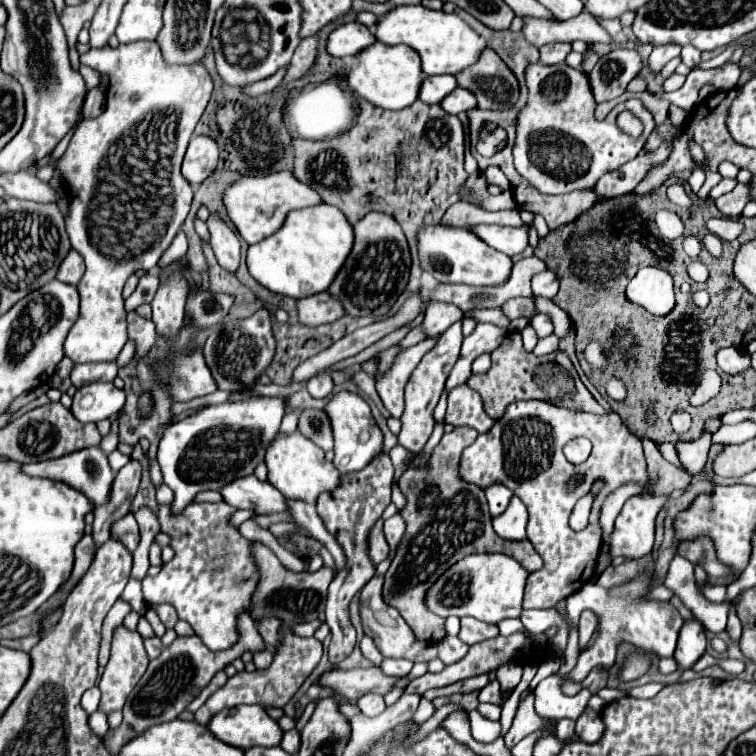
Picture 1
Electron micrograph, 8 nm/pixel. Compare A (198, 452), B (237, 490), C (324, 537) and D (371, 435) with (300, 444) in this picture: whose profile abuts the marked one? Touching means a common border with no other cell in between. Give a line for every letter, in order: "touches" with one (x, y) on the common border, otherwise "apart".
A: touches (269, 447)
B: touches (277, 489)
C: touches (301, 499)
D: touches (335, 467)

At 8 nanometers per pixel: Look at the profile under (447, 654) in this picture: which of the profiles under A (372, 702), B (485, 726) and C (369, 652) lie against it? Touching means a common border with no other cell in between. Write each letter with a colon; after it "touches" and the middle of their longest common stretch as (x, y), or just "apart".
A: apart
B: apart
C: apart

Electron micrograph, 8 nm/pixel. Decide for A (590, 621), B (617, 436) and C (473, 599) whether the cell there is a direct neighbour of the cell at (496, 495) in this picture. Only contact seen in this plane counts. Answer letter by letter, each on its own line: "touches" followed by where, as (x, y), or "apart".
A: apart
B: touches (501, 484)
C: apart

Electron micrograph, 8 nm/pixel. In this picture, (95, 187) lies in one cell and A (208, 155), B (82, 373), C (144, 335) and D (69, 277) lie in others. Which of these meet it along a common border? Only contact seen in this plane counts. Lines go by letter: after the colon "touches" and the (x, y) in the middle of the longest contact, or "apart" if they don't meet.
A: touches (182, 162)
B: touches (95, 362)
C: touches (127, 325)
D: touches (84, 263)

